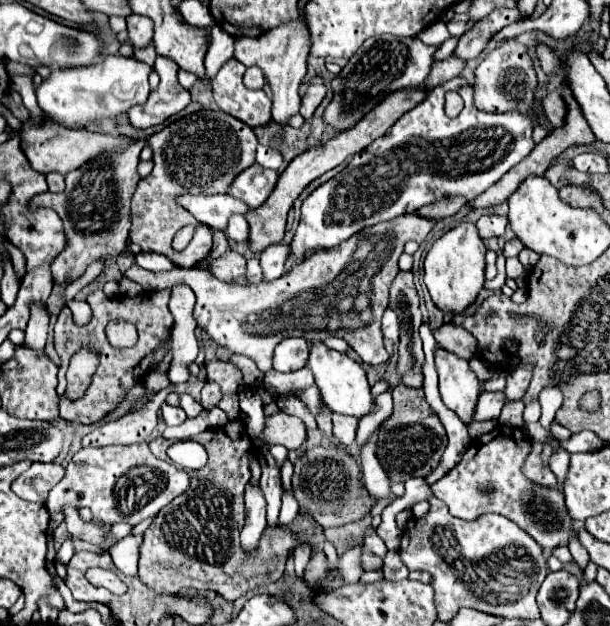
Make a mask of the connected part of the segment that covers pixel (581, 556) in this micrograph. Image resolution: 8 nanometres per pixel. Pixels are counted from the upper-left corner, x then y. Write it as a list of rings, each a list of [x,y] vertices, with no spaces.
[[[571,539],[571,543],[569,543],[569,551],[571,551],[573,559],[579,563],[579,567],[585,571],[587,563],[589,563],[589,553],[587,553],[587,549],[579,543],[579,539]]]

